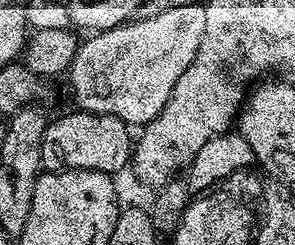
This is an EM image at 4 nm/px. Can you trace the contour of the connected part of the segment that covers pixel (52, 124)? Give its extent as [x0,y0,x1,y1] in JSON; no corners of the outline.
[40,109,133,176]

